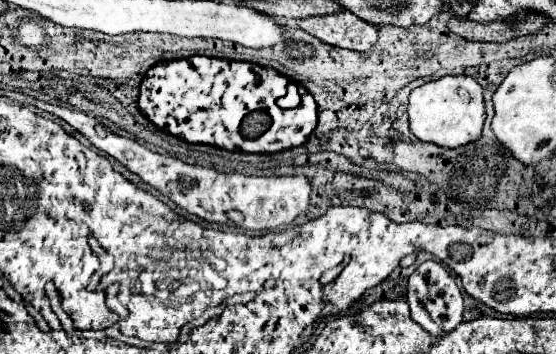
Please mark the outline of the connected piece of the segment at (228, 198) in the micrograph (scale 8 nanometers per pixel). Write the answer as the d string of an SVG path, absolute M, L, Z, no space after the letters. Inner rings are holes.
M23 96L23 104L33 104L45 112L55 114L57 118L71 124L75 130L85 134L91 144L109 156L113 156L117 162L121 162L127 170L137 174L143 182L151 184L155 190L163 192L171 202L175 202L179 208L183 208L189 214L199 216L207 222L227 224L235 226L229 220L229 212L237 210L243 214L243 228L245 230L277 230L281 226L291 224L299 214L303 214L309 208L309 196L311 196L311 182L305 176L271 176L271 178L257 178L257 176L243 176L243 174L225 174L217 172L213 168L203 166L191 166L181 162L179 158L157 154L141 144L137 144L131 138L113 134L103 124L99 124L95 118L67 108L67 106L55 106L47 104L29 96Z

